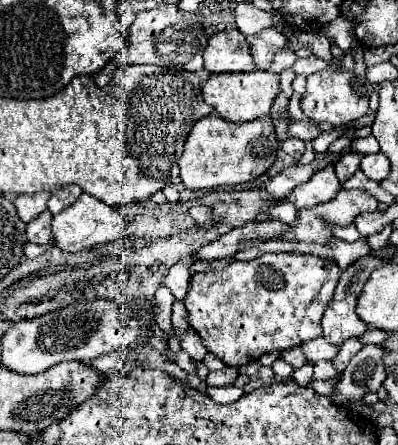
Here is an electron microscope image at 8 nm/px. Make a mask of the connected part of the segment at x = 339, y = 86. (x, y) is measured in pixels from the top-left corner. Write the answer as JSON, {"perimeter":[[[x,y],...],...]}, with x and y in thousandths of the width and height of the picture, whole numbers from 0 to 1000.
{"perimeter":[[[899,112],[889,121],[889,139],[894,139],[889,157],[859,157],[859,162],[804,157],[804,162],[789,162],[774,171],[769,211],[754,225],[754,243],[779,270],[789,270],[799,279],[824,274],[834,283],[859,283],[859,279],[874,279],[874,274],[915,261],[915,252],[925,252],[925,225],[930,225],[930,211],[940,207],[940,198],[930,193],[930,184],[920,175],[920,144],[915,144],[910,121],[915,121],[915,112]]]}

